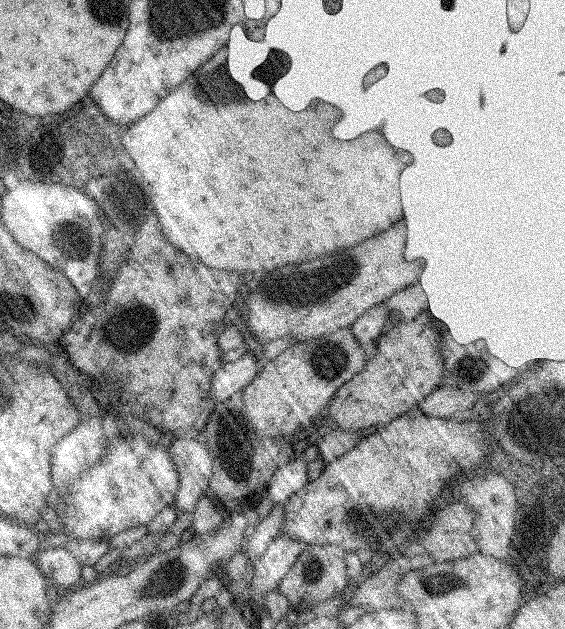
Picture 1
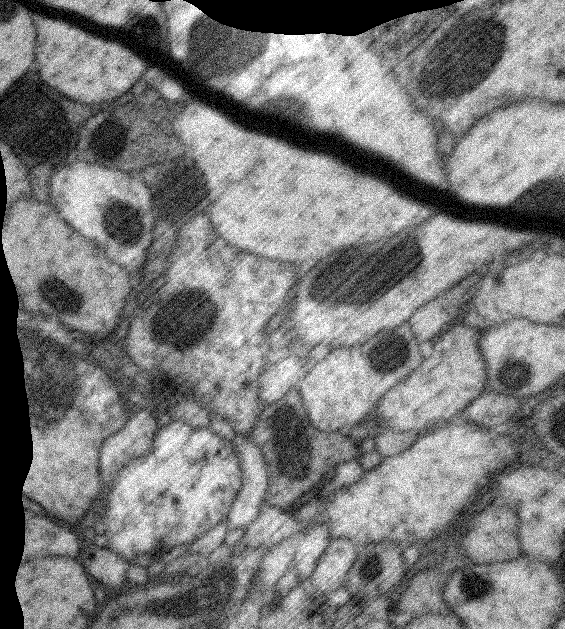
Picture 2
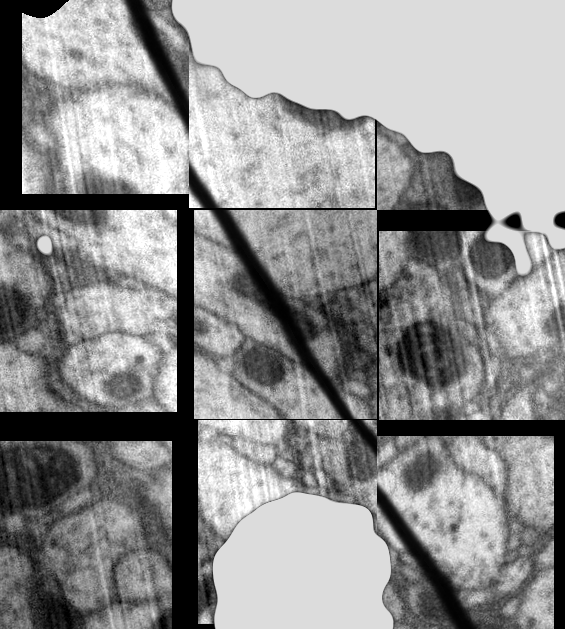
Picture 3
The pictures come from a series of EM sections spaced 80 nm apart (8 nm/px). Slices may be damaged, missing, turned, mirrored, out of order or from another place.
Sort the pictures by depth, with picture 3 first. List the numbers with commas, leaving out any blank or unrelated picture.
3, 2, 1

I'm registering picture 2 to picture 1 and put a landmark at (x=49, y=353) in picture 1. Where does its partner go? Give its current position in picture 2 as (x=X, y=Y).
(x=105, y=351)

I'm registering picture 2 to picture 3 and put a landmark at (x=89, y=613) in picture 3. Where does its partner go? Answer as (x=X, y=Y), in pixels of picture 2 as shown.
(x=538, y=564)

